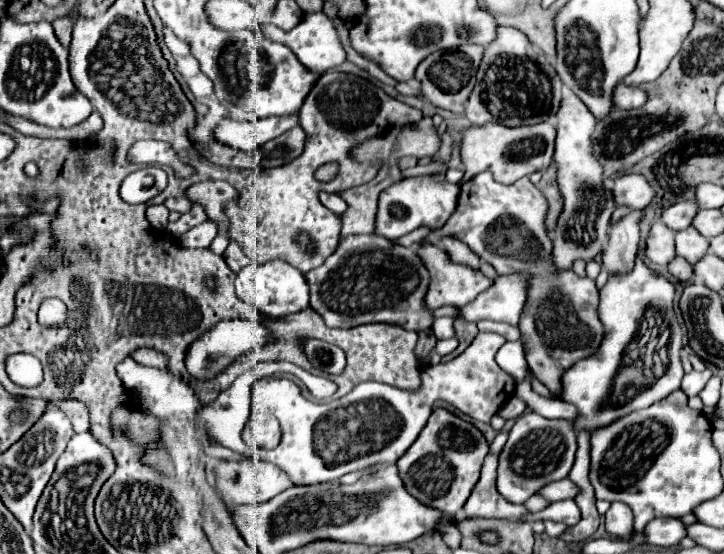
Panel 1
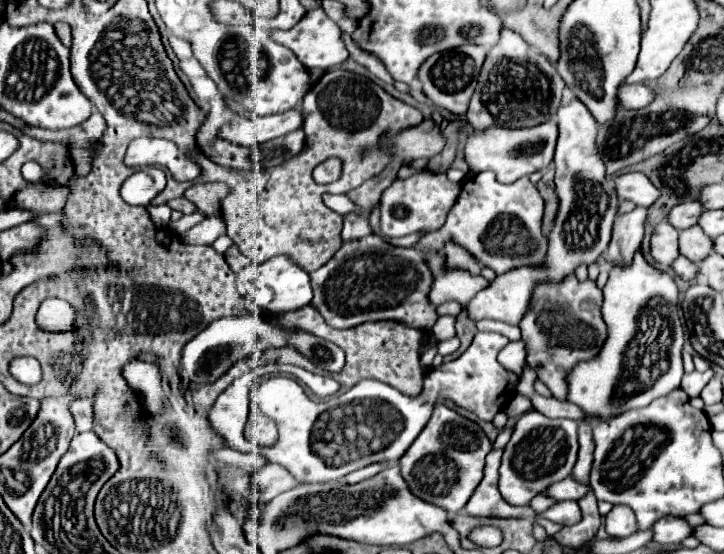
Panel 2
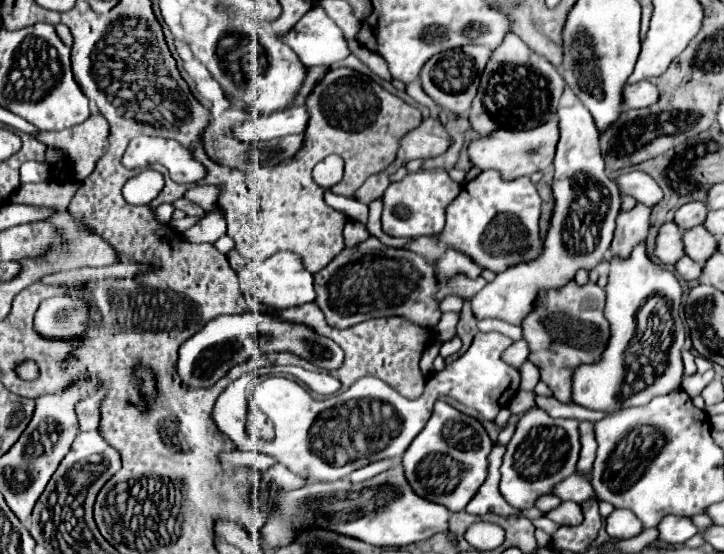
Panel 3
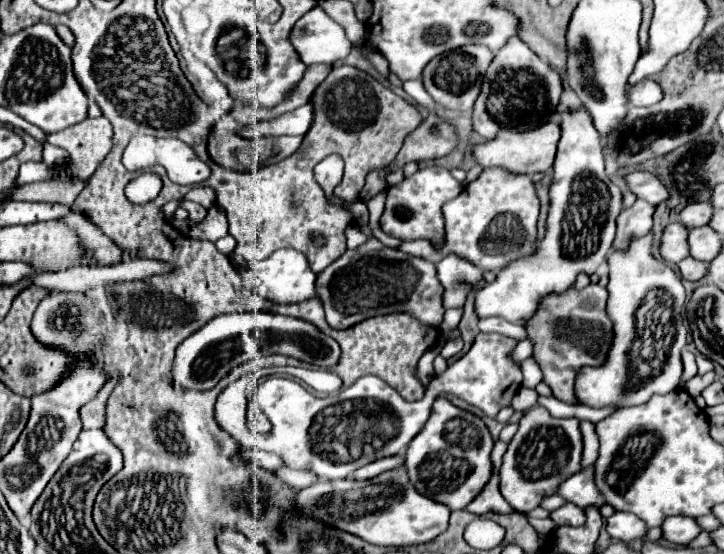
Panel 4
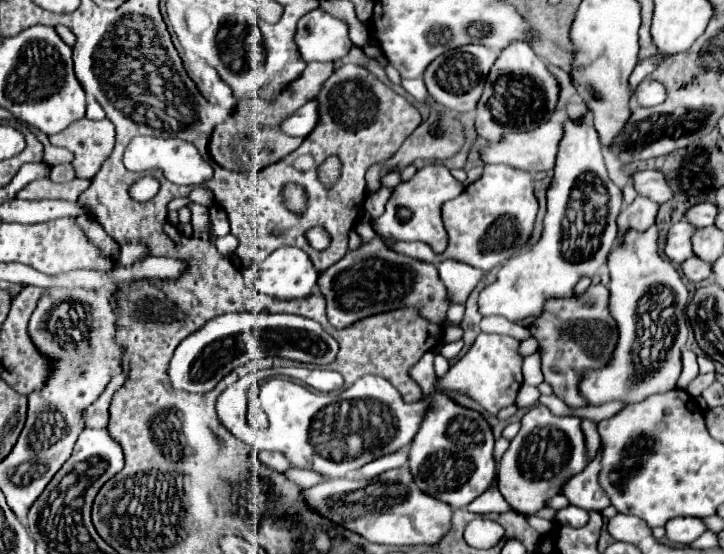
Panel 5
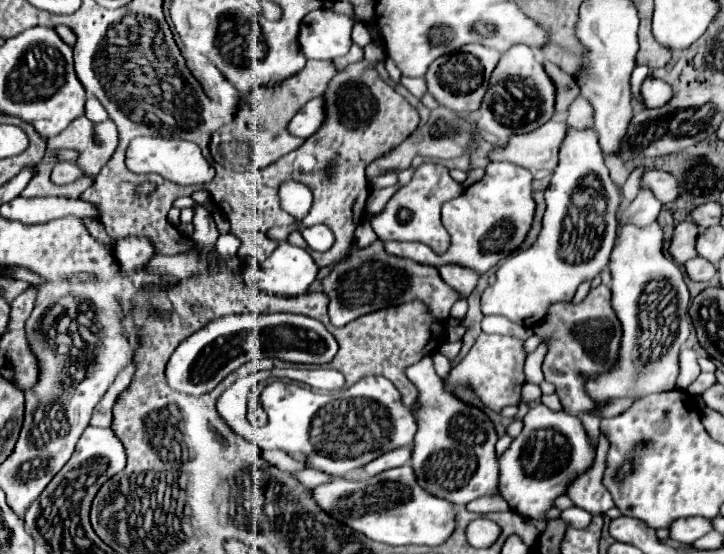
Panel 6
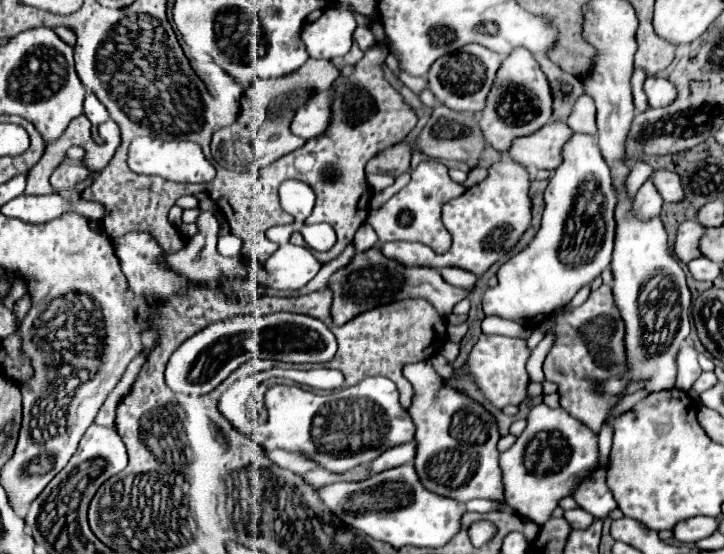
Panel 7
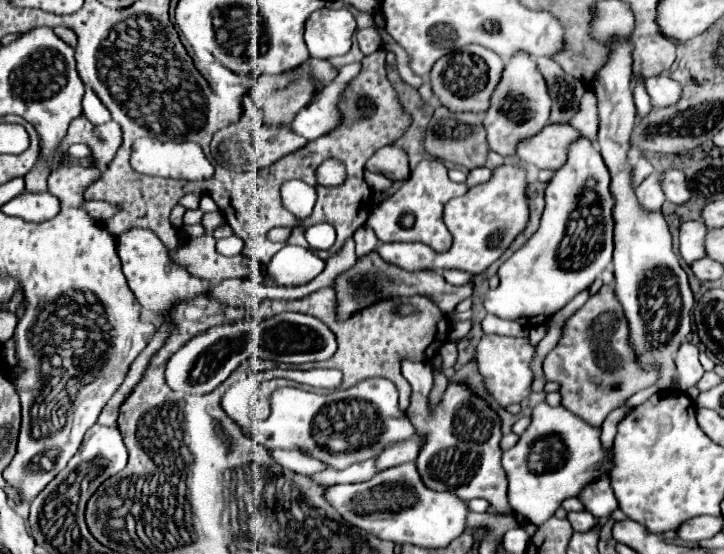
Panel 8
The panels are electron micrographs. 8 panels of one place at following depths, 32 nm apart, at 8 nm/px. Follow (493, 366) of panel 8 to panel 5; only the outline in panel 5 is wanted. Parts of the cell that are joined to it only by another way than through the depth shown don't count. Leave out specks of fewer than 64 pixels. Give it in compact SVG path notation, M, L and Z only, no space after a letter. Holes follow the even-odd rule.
M478 334L474 346L468 350L468 354L458 360L444 378L438 380L438 386L442 390L458 390L468 394L472 400L480 402L484 410L498 414L500 408L510 406L516 402L518 390L522 386L522 356L518 352L520 340L512 336L500 336L500 334Z

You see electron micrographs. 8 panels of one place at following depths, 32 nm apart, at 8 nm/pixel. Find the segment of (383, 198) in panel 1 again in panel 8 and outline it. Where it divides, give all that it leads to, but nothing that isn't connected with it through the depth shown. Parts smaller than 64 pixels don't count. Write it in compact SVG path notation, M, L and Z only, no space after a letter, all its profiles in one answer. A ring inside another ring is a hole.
M422 160L402 188L370 212L368 226L380 242L424 242L444 252L452 246L452 234L444 224L444 204L456 196L464 196L468 190L468 184L454 184L448 178L448 170L442 162Z

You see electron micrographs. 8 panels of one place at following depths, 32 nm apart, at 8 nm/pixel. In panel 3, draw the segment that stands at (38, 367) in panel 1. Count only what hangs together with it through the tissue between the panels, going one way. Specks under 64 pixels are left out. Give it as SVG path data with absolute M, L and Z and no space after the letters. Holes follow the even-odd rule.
M34 361L22 362L16 367L16 373L20 378L32 381L39 375L38 366Z

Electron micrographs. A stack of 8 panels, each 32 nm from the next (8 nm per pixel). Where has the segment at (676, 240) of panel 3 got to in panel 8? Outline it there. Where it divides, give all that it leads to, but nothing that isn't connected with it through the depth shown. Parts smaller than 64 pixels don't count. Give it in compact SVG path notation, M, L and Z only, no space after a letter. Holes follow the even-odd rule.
M684 222L680 226L680 252L688 264L706 256L704 238L708 226L704 222Z

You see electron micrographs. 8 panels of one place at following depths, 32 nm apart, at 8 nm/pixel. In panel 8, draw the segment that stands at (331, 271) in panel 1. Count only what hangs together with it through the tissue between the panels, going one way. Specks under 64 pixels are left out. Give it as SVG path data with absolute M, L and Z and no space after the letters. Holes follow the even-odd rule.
M372 252L364 258L358 258L356 266L352 270L344 272L344 276L338 276L334 282L334 288L338 292L338 318L340 320L348 318L352 312L358 312L360 308L374 304L376 300L384 300L390 296L392 298L414 296L414 294L420 294L420 296L428 294L444 314L450 314L458 302L472 296L474 278L464 286L452 286L438 272L404 272L402 268L396 268L394 264L386 264L384 260L380 260L380 256L376 252Z

